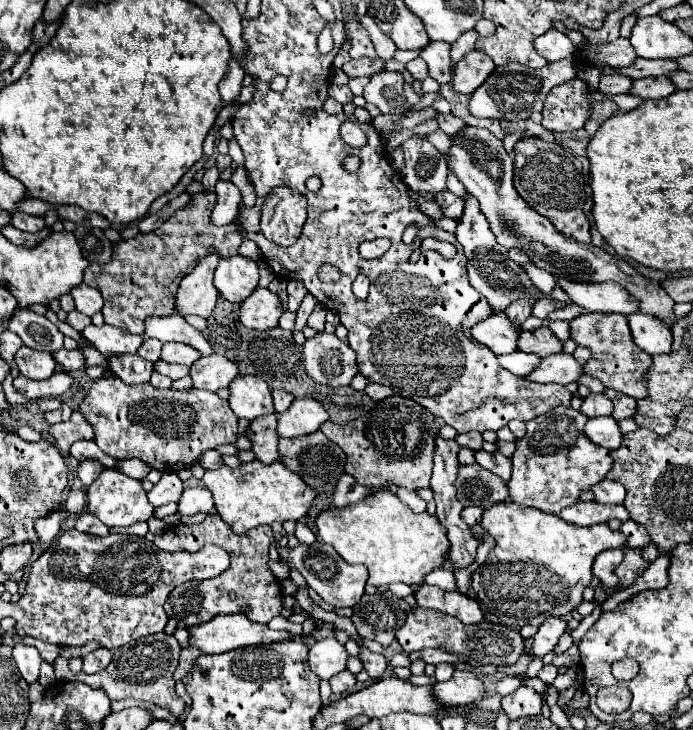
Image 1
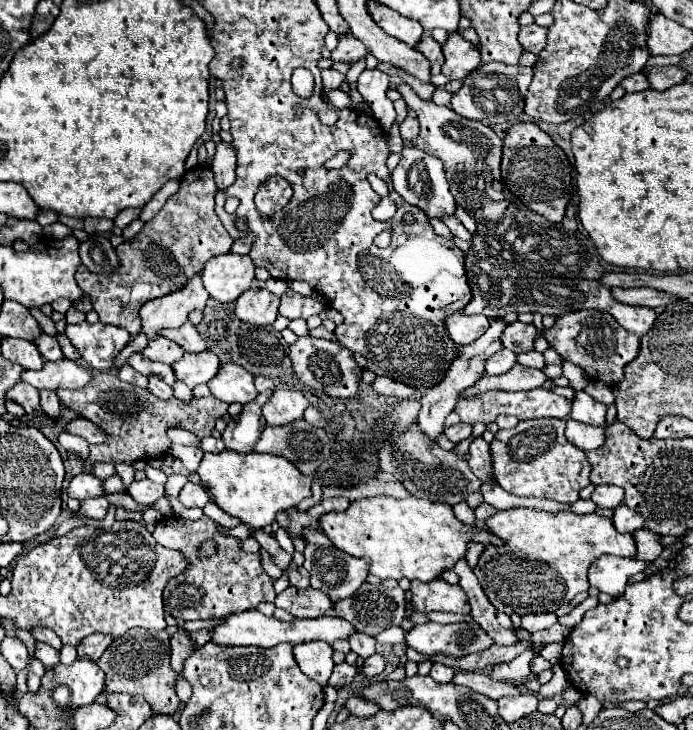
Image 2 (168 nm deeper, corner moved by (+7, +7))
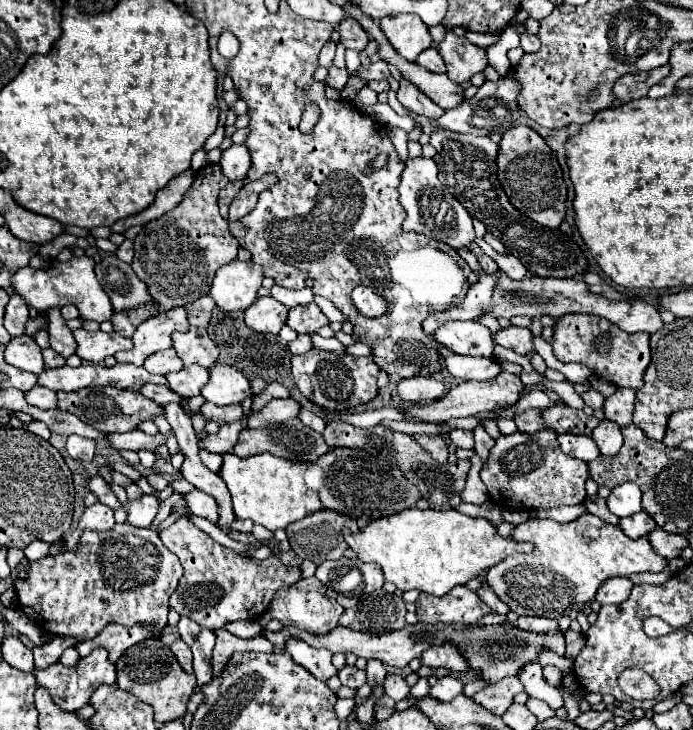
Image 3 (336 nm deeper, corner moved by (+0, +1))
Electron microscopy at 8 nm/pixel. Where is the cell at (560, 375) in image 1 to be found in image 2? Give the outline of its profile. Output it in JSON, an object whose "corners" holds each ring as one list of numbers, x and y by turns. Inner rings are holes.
{"corners":[[516,363,510,371,492,377,492,375,482,375,478,379,478,383,474,383,470,389,462,391,462,397,472,397,476,393,484,393,484,391,492,391,492,389,502,389,502,391,528,391,528,389,536,389,540,385,544,385,546,375,542,369,534,369,534,367,524,367,520,363]]}

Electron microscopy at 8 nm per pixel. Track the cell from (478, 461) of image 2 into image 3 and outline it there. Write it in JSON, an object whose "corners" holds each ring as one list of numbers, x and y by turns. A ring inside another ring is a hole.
{"corners":[[477,425,475,429,473,429,473,437,475,437,475,453,485,461,487,459,487,453,489,453,489,449,495,445,495,441,487,435,487,431,483,429,483,425]]}

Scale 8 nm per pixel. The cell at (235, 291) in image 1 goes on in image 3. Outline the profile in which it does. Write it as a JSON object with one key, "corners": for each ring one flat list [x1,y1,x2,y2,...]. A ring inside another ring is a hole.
{"corners":[[231,261,223,265,211,285,211,297,223,311,247,309,255,299,263,281,261,265,253,261]]}

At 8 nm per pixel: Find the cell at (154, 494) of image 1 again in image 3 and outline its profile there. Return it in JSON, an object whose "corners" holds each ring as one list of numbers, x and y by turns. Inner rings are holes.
{"corners":[[143,495,135,501,129,501,127,523,133,527,147,529,159,511,159,499,155,495]]}

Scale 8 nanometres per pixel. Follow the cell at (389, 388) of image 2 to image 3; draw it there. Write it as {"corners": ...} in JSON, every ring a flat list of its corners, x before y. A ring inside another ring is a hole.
{"corners":[[413,377,413,379,401,381,397,391,405,401,425,403,425,401,435,401,437,397,443,397,445,385,433,377]]}

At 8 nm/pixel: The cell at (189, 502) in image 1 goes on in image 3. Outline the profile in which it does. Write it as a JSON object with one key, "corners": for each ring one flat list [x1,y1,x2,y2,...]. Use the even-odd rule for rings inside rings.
{"corners":[[193,489,191,493,185,495,185,499,187,499,187,507,191,509,193,515,203,517,211,523,219,521,219,507,217,507,217,501,211,495,207,495,199,489]]}

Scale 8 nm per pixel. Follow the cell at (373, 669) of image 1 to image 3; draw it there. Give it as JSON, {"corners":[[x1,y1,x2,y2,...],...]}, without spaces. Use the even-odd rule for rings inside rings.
{"corners":[[387,675,385,679,385,695,389,695,393,701,401,701,409,697,409,685,401,675]]}

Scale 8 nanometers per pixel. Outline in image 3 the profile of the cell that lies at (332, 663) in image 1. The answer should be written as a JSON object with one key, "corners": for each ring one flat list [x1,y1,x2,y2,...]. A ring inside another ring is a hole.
{"corners":[[289,637,289,643,285,645,285,651,293,657,293,661,305,669,311,671,313,677,327,681,329,677,337,675,337,669,331,663,331,651,327,649,315,649,311,645,307,645,301,639,293,639]]}

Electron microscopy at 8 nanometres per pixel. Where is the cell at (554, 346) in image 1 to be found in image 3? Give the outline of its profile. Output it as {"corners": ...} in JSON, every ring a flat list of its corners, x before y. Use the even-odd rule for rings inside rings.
{"corners":[[507,327,507,329,499,329,493,337,493,341,501,347,507,347,519,355,527,355,533,351,533,335,527,327]]}

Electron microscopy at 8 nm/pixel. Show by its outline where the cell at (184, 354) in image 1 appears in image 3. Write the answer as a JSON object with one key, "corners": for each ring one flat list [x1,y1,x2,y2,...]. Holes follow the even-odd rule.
{"corners":[[165,349,165,351,157,351,157,353,149,355,145,359,143,367,153,375,165,375,165,373,171,373,171,371,181,371,183,363,177,357,175,349]]}

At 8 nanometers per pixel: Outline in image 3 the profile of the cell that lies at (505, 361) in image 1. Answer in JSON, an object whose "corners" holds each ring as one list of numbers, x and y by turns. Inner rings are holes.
{"corners":[[447,355,443,359,443,365,449,375,461,379,461,381,485,381,493,379,501,373,501,367,489,357,461,357,461,355]]}

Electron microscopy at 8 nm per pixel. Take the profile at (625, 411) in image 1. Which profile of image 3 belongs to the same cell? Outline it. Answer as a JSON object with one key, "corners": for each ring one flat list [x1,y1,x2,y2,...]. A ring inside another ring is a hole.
{"corners":[[595,389,583,393,581,399,583,399,585,405,591,407,591,409,603,409,603,403,605,403,605,397,603,397,599,391,595,391]]}

